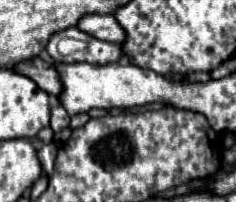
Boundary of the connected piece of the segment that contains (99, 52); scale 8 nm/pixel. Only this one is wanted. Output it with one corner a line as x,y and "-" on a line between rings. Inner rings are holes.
67,28
63,32
57,32
49,44
47,44
47,52
49,56
53,58
53,62
89,62
89,64
109,64
109,62
117,62
123,52
121,52
121,46
119,44
111,44
111,42
103,42
103,40
97,40
93,36
87,36
85,32
81,32
79,28
-
61,38
77,38
77,40
83,40
87,46
79,52
73,52
69,56
61,56
57,52
57,44

